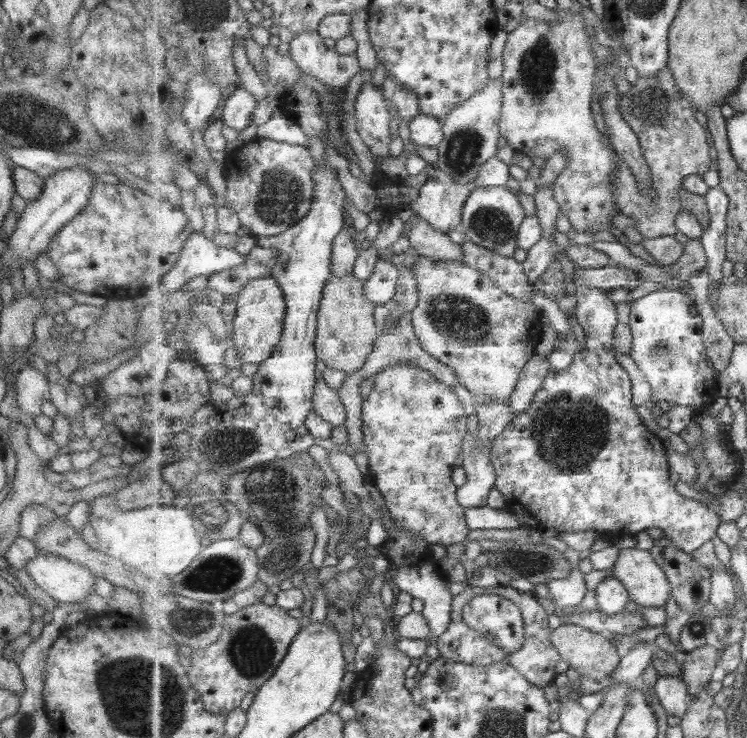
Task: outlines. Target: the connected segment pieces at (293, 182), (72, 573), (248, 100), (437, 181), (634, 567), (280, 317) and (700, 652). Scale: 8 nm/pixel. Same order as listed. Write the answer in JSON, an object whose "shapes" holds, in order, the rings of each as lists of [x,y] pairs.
{"shapes":[[[[259,136],[243,146],[243,156],[237,164],[237,178],[226,179],[224,206],[231,208],[252,236],[273,237],[295,227],[311,211],[317,194],[313,170],[316,165],[307,147],[277,142]]],[[[36,553],[23,570],[58,603],[83,603],[94,592],[97,579],[82,564],[47,553]]],[[[238,86],[225,101],[222,113],[224,123],[227,127],[243,132],[253,122],[253,112],[257,106],[257,98],[249,90]]],[[[438,169],[420,189],[420,195],[409,205],[420,218],[443,233],[461,228],[463,208],[472,194],[472,187],[460,185],[444,170]]],[[[636,546],[621,550],[612,568],[612,576],[626,585],[631,600],[640,606],[665,608],[670,599],[670,580],[651,551],[639,550]]],[[[265,277],[251,280],[237,297],[238,313],[231,333],[235,338],[236,349],[243,362],[260,365],[274,356],[275,348],[283,338],[287,316],[284,290],[272,277]]],[[[709,645],[685,653],[682,658],[682,680],[687,684],[691,698],[697,698],[697,695],[707,691],[718,668],[720,655],[720,649]]]]}

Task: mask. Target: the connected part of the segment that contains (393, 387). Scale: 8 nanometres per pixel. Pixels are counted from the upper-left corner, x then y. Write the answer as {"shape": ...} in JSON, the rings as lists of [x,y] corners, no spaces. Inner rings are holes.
{"shape":[[[399,363],[384,368],[375,376],[375,385],[367,400],[363,403],[363,434],[365,453],[369,458],[369,474],[375,482],[376,488],[386,500],[386,507],[390,510],[390,514],[396,525],[403,530],[411,533],[417,533],[422,536],[428,543],[441,544],[449,546],[449,544],[459,544],[465,541],[471,532],[470,525],[465,518],[465,507],[457,502],[457,485],[454,484],[454,468],[457,467],[457,459],[463,450],[463,440],[469,432],[467,428],[467,418],[469,415],[465,410],[465,405],[454,391],[454,386],[443,384],[434,374],[428,370],[421,368],[413,363]]]}

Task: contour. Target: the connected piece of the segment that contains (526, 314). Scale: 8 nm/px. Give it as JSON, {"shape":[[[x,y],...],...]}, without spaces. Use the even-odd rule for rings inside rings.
{"shape":[[[423,256],[415,262],[413,273],[417,277],[420,297],[415,310],[409,315],[422,348],[443,364],[454,368],[475,400],[488,404],[491,399],[511,398],[526,364],[536,354],[544,330],[537,306],[531,299],[517,300],[517,297],[505,292],[495,280],[478,269],[471,268],[464,261],[439,261]]]}

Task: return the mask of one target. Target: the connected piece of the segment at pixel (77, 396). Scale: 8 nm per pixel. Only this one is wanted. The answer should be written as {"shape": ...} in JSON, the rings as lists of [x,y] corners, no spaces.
{"shape":[[[46,362],[46,379],[49,385],[50,401],[53,406],[63,415],[73,417],[75,414],[79,414],[83,407],[89,402],[88,399],[92,397],[86,397],[83,393],[84,389],[89,389],[81,385],[77,385],[59,374],[58,368],[55,363]]]}

